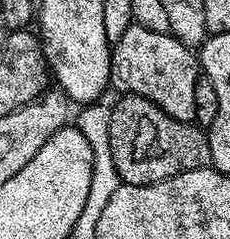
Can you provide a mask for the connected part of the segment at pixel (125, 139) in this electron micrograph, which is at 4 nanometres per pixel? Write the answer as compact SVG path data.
M124 94L119 103L111 106L109 116L109 148L113 152L113 164L119 173L120 183L129 186L144 186L165 180L169 176L177 176L181 172L196 170L208 165L211 161L211 149L206 133L200 127L181 120L173 120L157 104L145 100L136 94Z

